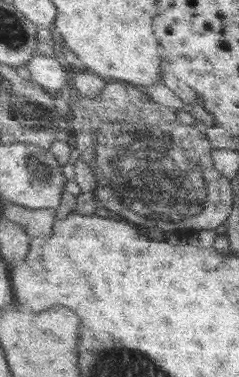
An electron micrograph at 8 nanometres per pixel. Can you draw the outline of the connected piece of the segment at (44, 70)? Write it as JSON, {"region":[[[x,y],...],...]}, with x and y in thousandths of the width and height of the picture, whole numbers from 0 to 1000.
{"region":[[[159,141],[117,172],[138,215],[192,231],[218,249],[276,247],[280,186],[264,156],[222,156],[188,143]]]}

